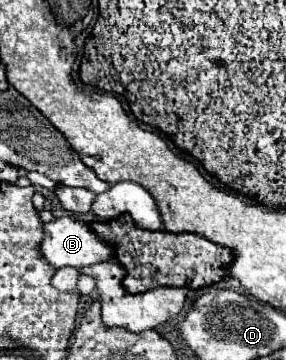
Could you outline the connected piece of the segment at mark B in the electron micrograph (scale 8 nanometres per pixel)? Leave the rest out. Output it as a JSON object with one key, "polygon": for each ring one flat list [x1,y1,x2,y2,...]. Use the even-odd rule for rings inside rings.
{"polygon":[[60,217,60,219,54,219,52,223,44,223,44,241,40,245,42,249,42,255,44,259,54,265,56,269,60,267,76,267,76,269,82,269,82,267,88,267,88,265,94,265,94,263,104,263,104,261,112,261,114,259,114,249,110,249,110,243,106,243,104,239,100,239,88,223,82,223,74,217]]}

